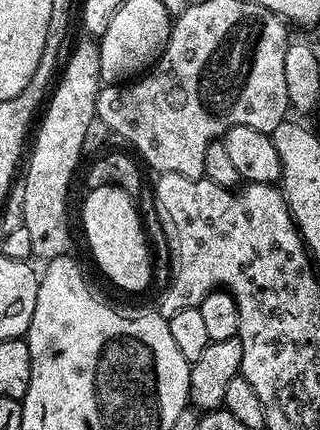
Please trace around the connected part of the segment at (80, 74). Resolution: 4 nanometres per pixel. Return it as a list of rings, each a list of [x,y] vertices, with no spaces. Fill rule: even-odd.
[[[95,41],[80,42],[76,51],[70,56],[67,55],[62,73],[43,107],[42,117],[39,119],[40,131],[36,134],[36,143],[33,146],[31,143],[30,146],[32,159],[28,162],[28,171],[25,174],[23,171],[22,174],[22,180],[26,184],[23,226],[30,232],[33,255],[37,259],[57,258],[71,251],[72,234],[68,231],[68,185],[71,184],[72,173],[80,162],[80,153],[84,150],[88,129],[96,118],[96,98],[101,89],[100,47]]]

